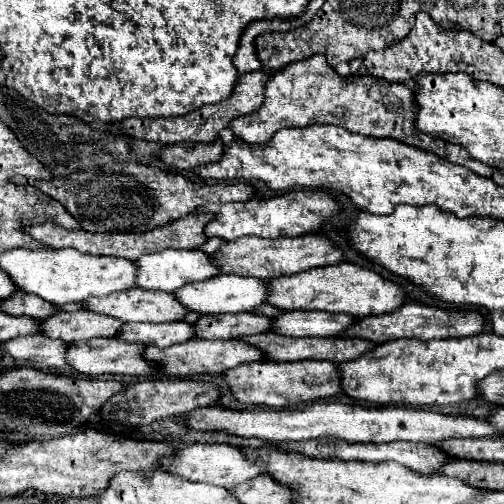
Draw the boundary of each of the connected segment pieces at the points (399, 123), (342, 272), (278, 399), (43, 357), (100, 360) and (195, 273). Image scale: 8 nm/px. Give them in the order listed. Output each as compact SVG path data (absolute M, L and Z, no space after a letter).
M320 54L288 64L282 72L270 76L264 96L266 100L258 112L230 122L234 134L248 144L264 144L282 128L308 124L336 124L350 132L374 138L396 138L400 142L408 138L412 144L416 142L416 136L422 136L422 132L416 130L418 106L408 86L384 84L384 80L376 80L374 76L340 78L326 62L326 56Z
M336 264L336 266L322 266L312 268L300 274L278 276L276 280L268 280L268 298L266 304L280 308L280 310L322 310L330 314L350 314L354 318L384 314L396 310L404 304L402 288L392 282L384 280L380 274L356 266L356 264Z
M300 360L300 362L254 362L240 364L220 374L234 398L244 406L286 408L302 402L314 402L340 394L340 374L334 362L328 360Z
M18 336L2 344L2 348L14 358L22 362L36 362L44 368L62 368L64 366L64 348L66 344L60 340L52 340L46 336Z
M104 338L86 340L84 344L68 344L66 364L86 376L100 374L128 374L128 376L152 376L156 368L140 360L140 344Z
M162 250L154 254L144 254L134 260L136 266L136 284L144 290L160 290L160 292L174 292L176 288L182 288L190 282L208 280L218 274L216 264L212 264L212 258L200 250Z

